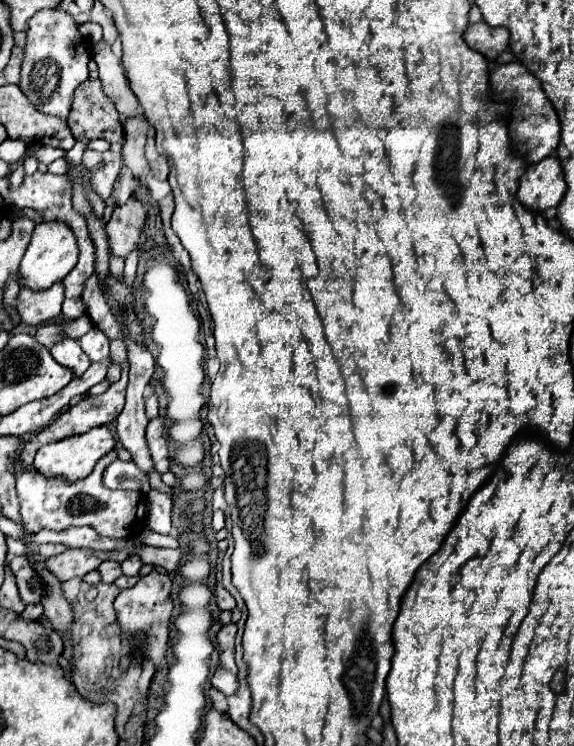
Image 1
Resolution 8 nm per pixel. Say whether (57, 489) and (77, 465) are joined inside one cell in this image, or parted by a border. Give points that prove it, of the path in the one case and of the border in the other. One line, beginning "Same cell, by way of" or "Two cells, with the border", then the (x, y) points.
Two cells, with the border (34, 470), (41, 473), (44, 477), (63, 478), (67, 482), (76, 482), (88, 477), (94, 470), (96, 463), (116, 449)

